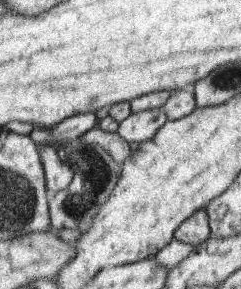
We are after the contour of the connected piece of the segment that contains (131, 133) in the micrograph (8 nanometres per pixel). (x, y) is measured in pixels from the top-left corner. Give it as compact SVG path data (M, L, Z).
M162 108L131 113L119 123L117 133L134 147L142 142L152 140L158 131L164 127L168 115Z

